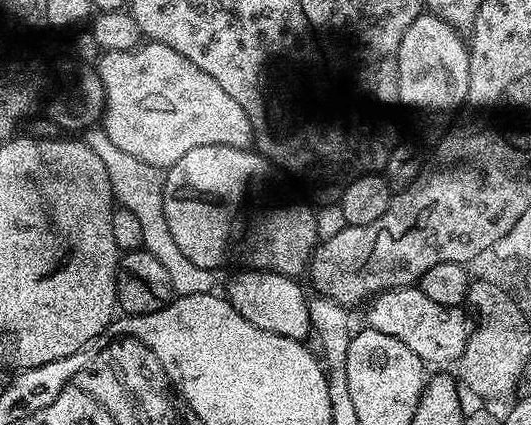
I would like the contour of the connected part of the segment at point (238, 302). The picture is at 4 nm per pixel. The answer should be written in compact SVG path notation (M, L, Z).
M260 270L238 272L241 273L229 284L227 299L232 308L239 310L239 314L247 318L247 322L259 326L259 330L271 330L283 338L302 342L310 339L309 300L304 290L297 285L298 281L294 277Z

